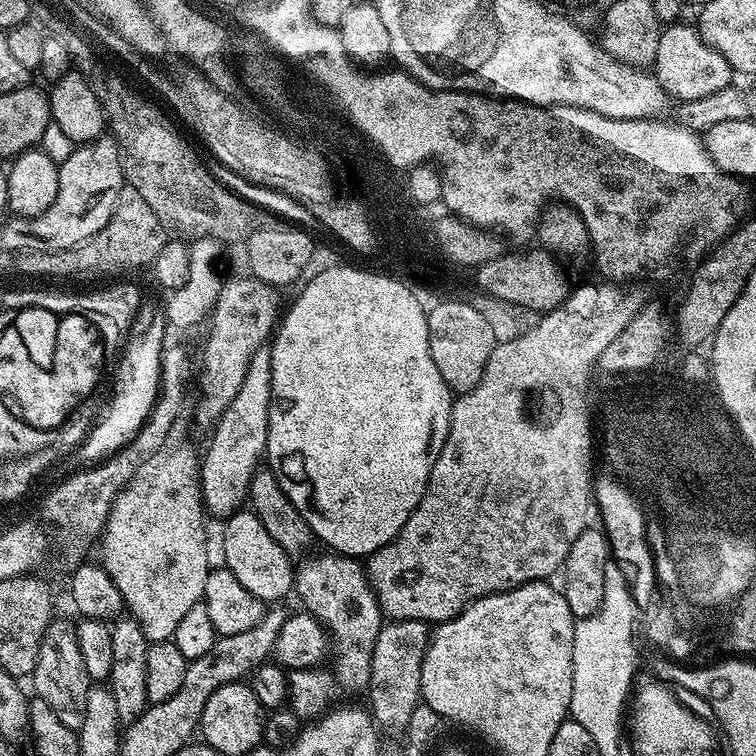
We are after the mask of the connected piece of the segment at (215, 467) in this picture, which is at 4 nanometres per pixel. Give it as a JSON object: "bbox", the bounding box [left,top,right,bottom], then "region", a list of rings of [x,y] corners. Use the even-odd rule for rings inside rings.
{"bbox":[200,346,273,518],"region":[[[265,346],[254,350],[254,358],[250,358],[246,378],[242,378],[242,386],[234,396],[234,402],[226,408],[219,423],[211,431],[212,442],[204,456],[202,452],[200,490],[204,507],[213,517],[227,518],[245,507],[250,482],[266,456],[273,399],[272,350]]]}

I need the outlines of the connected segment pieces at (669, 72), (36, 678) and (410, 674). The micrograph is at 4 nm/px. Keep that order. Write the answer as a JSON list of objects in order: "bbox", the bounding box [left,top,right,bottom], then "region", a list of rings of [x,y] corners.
[{"bbox":[654,22,734,101],"region":[[[683,22],[667,25],[658,38],[658,54],[654,75],[662,82],[668,95],[679,101],[706,98],[715,91],[731,85],[734,80],[732,67],[700,37],[699,31]]]},{"bbox":[31,618,92,732],"region":[[[60,618],[48,625],[39,648],[39,660],[31,675],[36,690],[35,695],[44,700],[55,715],[72,731],[78,732],[86,714],[86,695],[92,687],[92,681],[86,674],[85,662],[82,661],[78,648],[75,627]]]},{"bbox":[366,620,430,737],"region":[[[392,620],[385,623],[374,642],[374,654],[370,666],[372,677],[366,689],[369,704],[367,707],[377,729],[385,737],[386,735],[403,737],[410,724],[411,712],[421,703],[420,671],[429,636],[430,628],[425,621]]]}]

